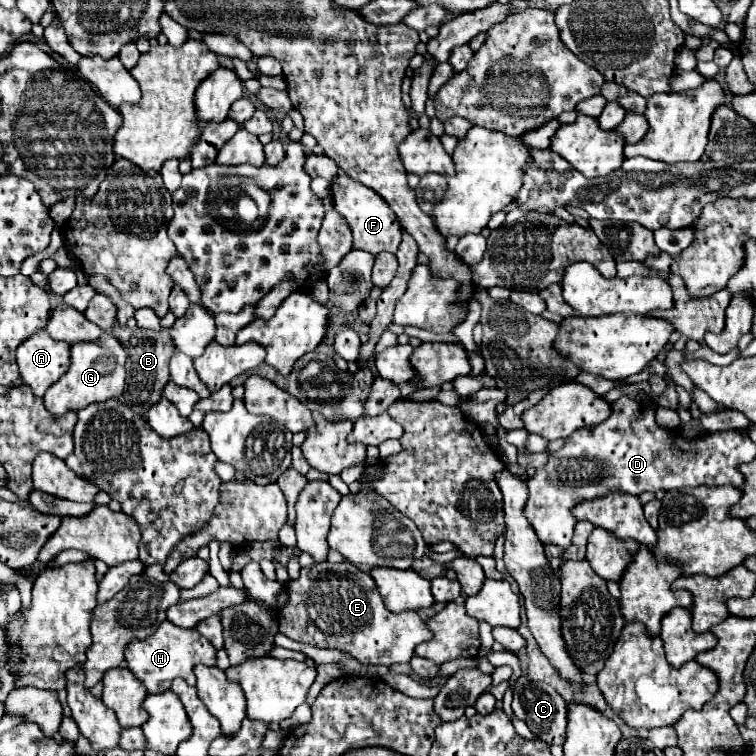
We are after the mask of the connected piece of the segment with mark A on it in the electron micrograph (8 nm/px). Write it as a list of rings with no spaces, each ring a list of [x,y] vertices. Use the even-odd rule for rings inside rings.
[[[47,331],[35,333],[17,349],[17,365],[23,381],[33,389],[37,397],[67,373],[71,363],[71,345],[55,341]]]

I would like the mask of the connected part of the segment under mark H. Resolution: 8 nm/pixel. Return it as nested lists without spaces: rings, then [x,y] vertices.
[[[163,621],[151,637],[143,641],[131,641],[131,645],[127,645],[125,661],[129,663],[129,671],[143,683],[147,693],[163,693],[171,687],[175,677],[183,677],[189,685],[195,685],[193,667],[199,663],[217,665],[215,653],[217,649],[211,645],[211,641],[207,641],[195,629],[183,629],[171,621]]]

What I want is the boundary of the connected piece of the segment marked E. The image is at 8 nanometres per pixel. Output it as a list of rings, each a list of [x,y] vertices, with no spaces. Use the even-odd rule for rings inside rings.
[[[325,561],[323,565],[313,565],[313,569],[301,569],[299,579],[289,581],[287,593],[289,593],[289,605],[277,613],[279,629],[283,635],[287,635],[289,639],[313,645],[313,647],[345,651],[363,665],[389,667],[395,663],[409,663],[415,647],[433,637],[425,621],[415,611],[403,611],[399,615],[391,613],[383,605],[383,599],[379,597],[379,591],[375,589],[375,581],[371,579],[371,575],[361,571],[355,565],[349,565],[347,561],[341,561],[341,563]]]

